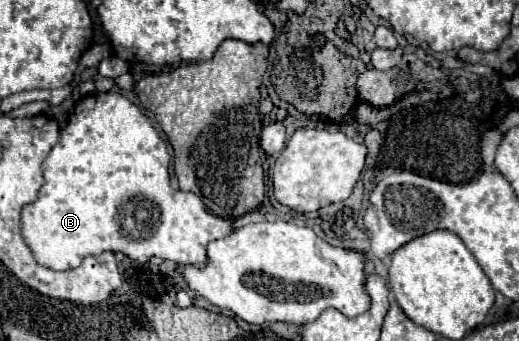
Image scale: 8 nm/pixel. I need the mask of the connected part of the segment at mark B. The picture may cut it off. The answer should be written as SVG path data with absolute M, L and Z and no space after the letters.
M108 91L100 95L82 97L58 143L42 163L46 185L42 185L38 201L22 207L22 235L30 245L36 261L56 271L78 267L88 255L104 251L124 253L132 261L144 265L152 257L174 263L206 263L206 245L218 237L230 235L230 221L206 211L200 197L194 193L180 193L170 187L170 153L164 139L154 129L148 115L144 115L124 95Z

